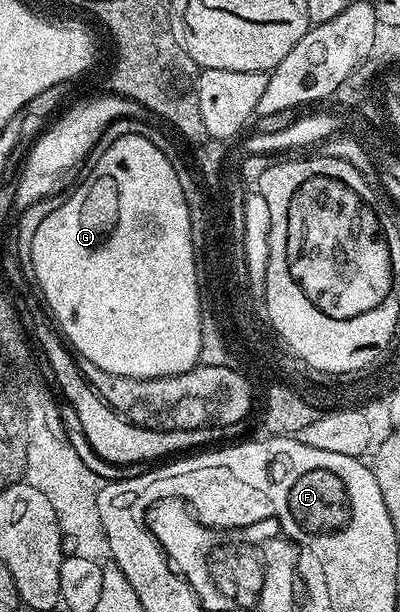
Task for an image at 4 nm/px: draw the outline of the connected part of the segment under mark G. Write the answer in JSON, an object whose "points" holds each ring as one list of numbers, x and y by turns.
{"points":[[132,134,116,139,108,152,101,156,101,162,90,173,85,174,70,194,68,203,45,218,40,227,36,227,35,239,32,240,32,267,36,271,38,285,42,289,45,308,52,314,62,336,72,346,73,352,83,362,95,365,110,374,111,377,131,377,144,380,153,377,175,377,195,368,201,355,201,295,197,285,197,263,194,262,192,227,190,226,188,203,181,190,175,162,166,157,160,147,154,147,140,135]]}

